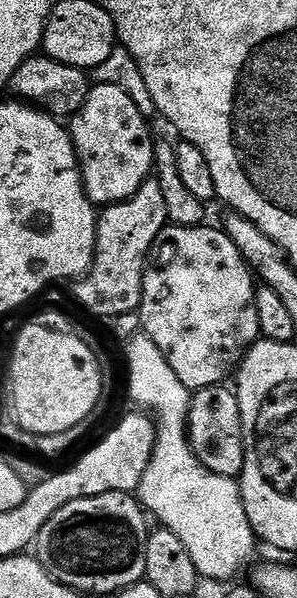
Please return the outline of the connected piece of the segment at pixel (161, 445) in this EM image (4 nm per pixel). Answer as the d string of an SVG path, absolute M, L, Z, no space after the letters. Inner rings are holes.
M136 333L127 343L127 383L132 401L139 406L136 408L153 413L157 420L155 448L137 492L144 512L153 519L155 515L159 527L169 528L185 544L204 580L231 579L246 572L252 566L257 540L243 508L239 484L205 469L197 461L187 440L187 414L193 393L169 369L161 349L145 334Z

